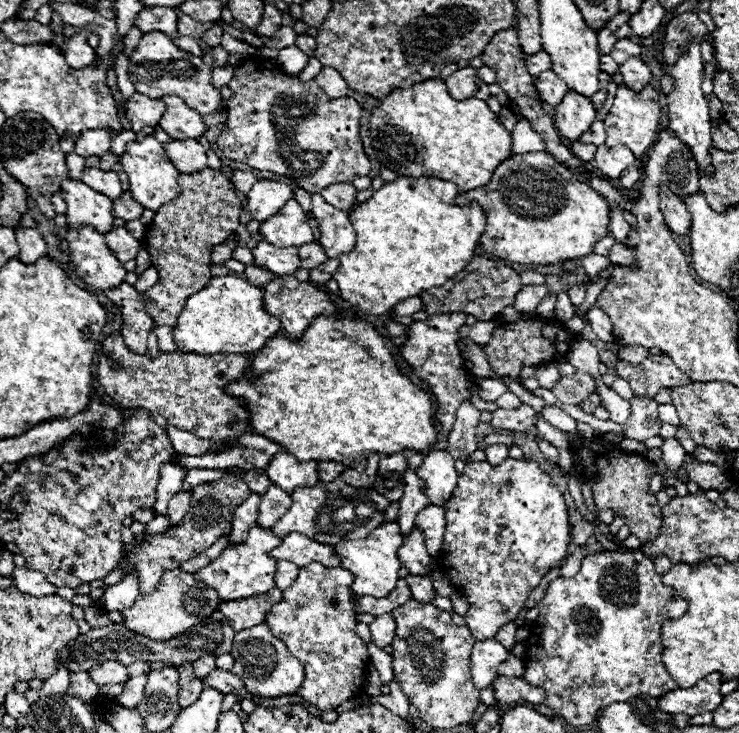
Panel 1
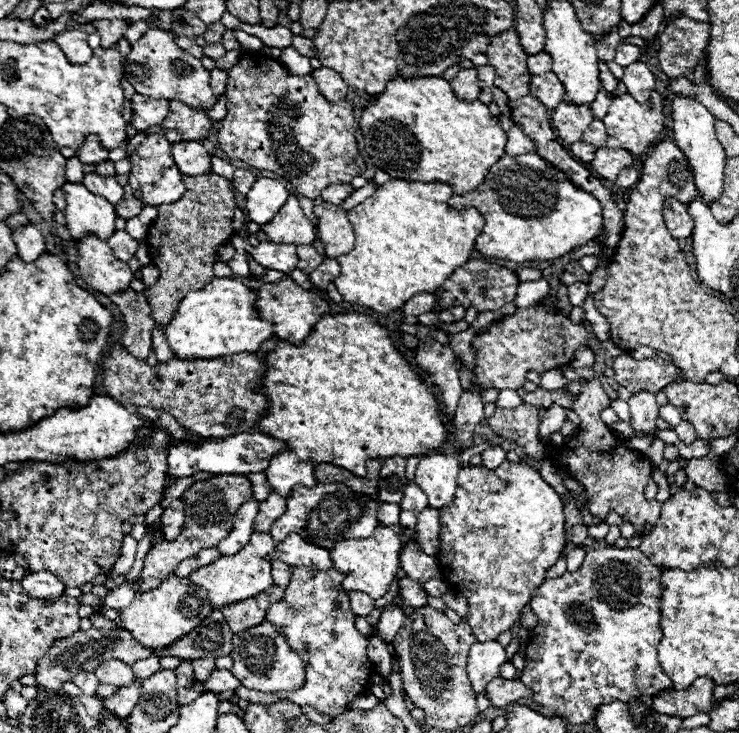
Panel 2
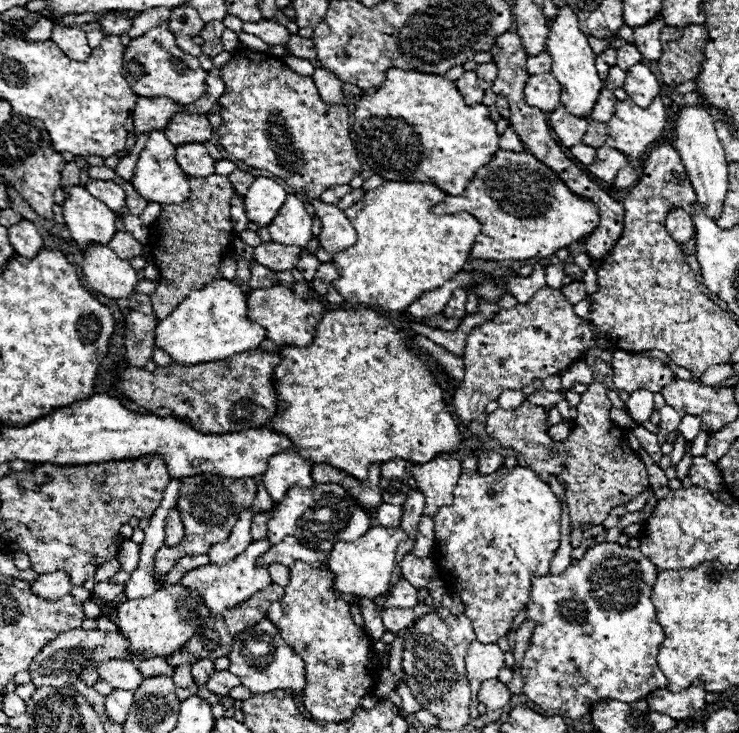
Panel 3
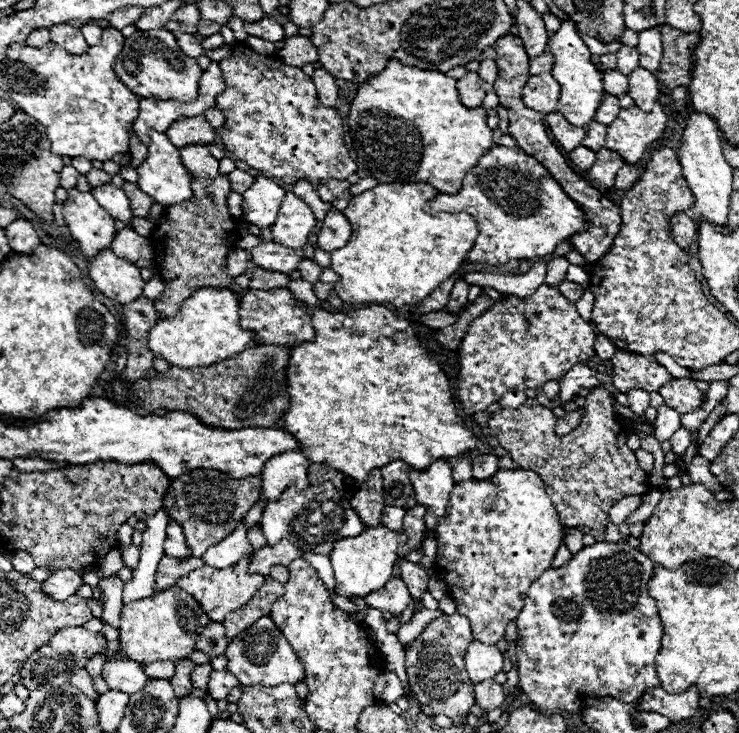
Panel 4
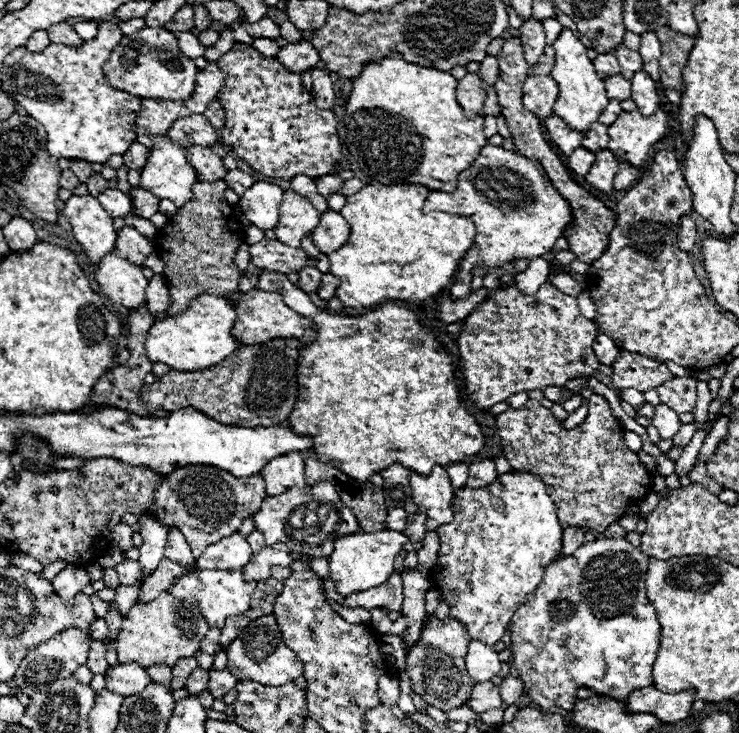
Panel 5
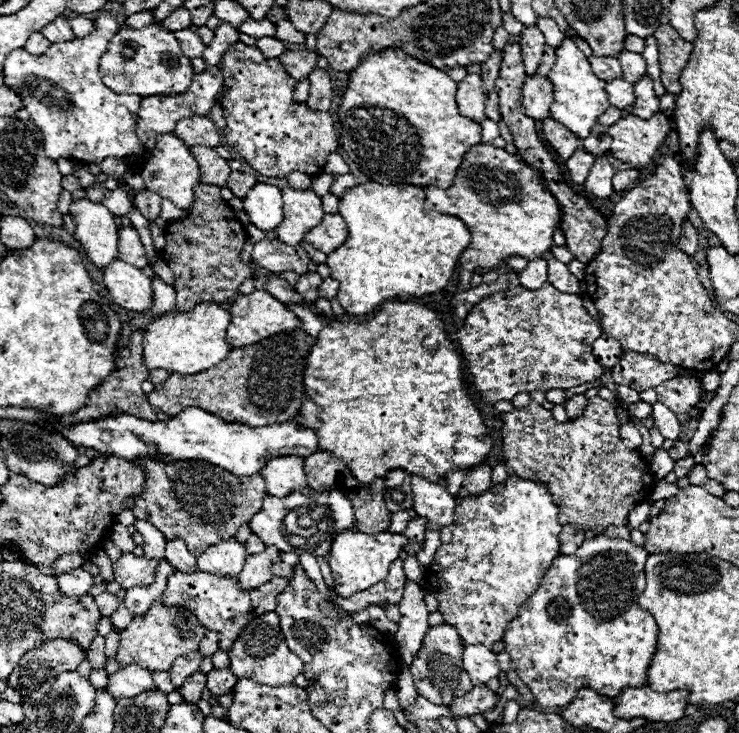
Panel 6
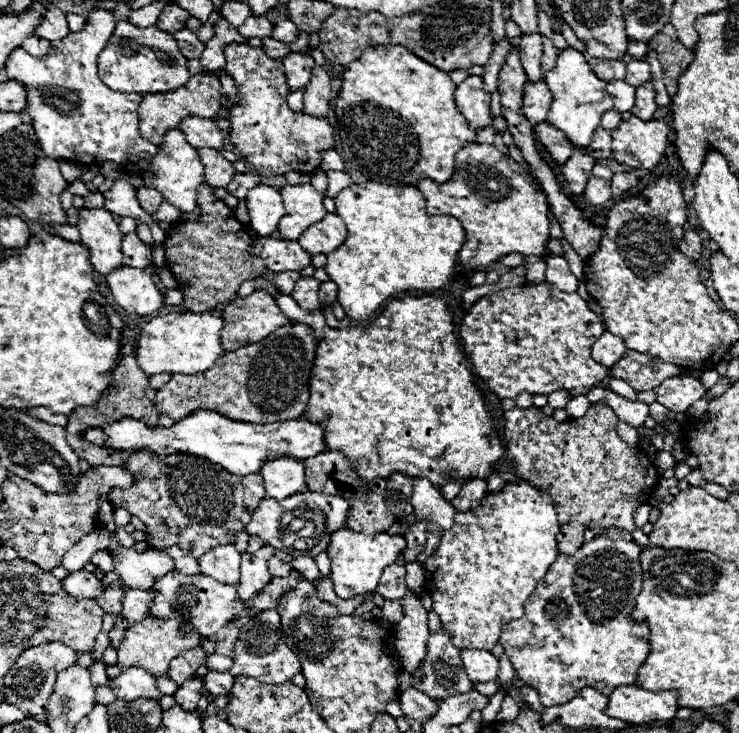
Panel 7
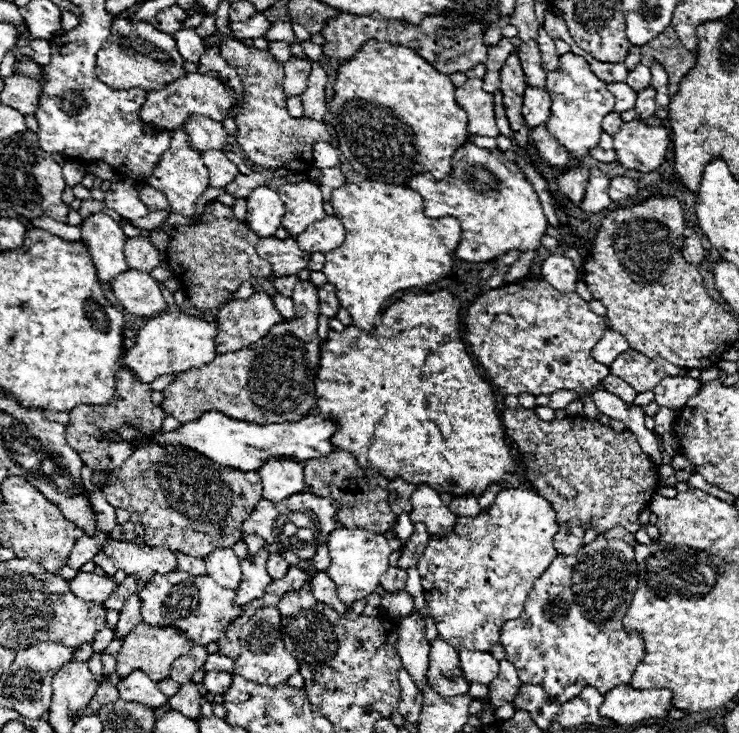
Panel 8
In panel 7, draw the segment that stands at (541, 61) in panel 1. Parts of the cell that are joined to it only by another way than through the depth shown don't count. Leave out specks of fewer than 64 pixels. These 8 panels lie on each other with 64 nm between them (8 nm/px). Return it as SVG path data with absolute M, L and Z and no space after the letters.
M542 36L542 50L544 50L544 54L542 54L542 72L548 72L548 70L552 70L554 64L556 64L558 50L554 48L552 40L546 38L546 36Z

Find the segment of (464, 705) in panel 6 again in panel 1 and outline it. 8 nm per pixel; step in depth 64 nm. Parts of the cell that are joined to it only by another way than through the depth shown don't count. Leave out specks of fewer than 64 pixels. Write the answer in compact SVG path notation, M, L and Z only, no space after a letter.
M498 676L498 680L494 680L494 684L492 684L492 690L494 690L494 698L496 698L498 706L514 704L518 700L542 704L542 700L544 700L542 688L534 688L534 686L526 684L522 678Z

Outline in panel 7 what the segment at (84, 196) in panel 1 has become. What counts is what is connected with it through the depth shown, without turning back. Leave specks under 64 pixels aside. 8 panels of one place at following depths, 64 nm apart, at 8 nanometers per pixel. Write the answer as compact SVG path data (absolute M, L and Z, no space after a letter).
M80 208L78 230L82 244L90 252L90 262L100 276L108 276L112 270L124 266L120 250L124 234L108 210Z

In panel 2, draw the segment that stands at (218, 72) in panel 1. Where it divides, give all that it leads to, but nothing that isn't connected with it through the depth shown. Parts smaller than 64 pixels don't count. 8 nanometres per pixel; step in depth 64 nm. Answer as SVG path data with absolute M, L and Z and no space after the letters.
M218 68L210 70L210 86L212 86L212 92L214 92L216 98L220 98L220 96L224 94L224 90L226 90L226 80L228 80L226 70L218 70Z

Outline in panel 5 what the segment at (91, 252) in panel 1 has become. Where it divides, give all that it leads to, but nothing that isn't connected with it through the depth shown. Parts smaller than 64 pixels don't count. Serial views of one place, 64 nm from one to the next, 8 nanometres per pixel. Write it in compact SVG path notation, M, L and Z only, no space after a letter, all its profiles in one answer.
M108 254L96 268L96 282L102 292L124 308L138 308L146 304L148 280L140 266L126 262L114 254Z

